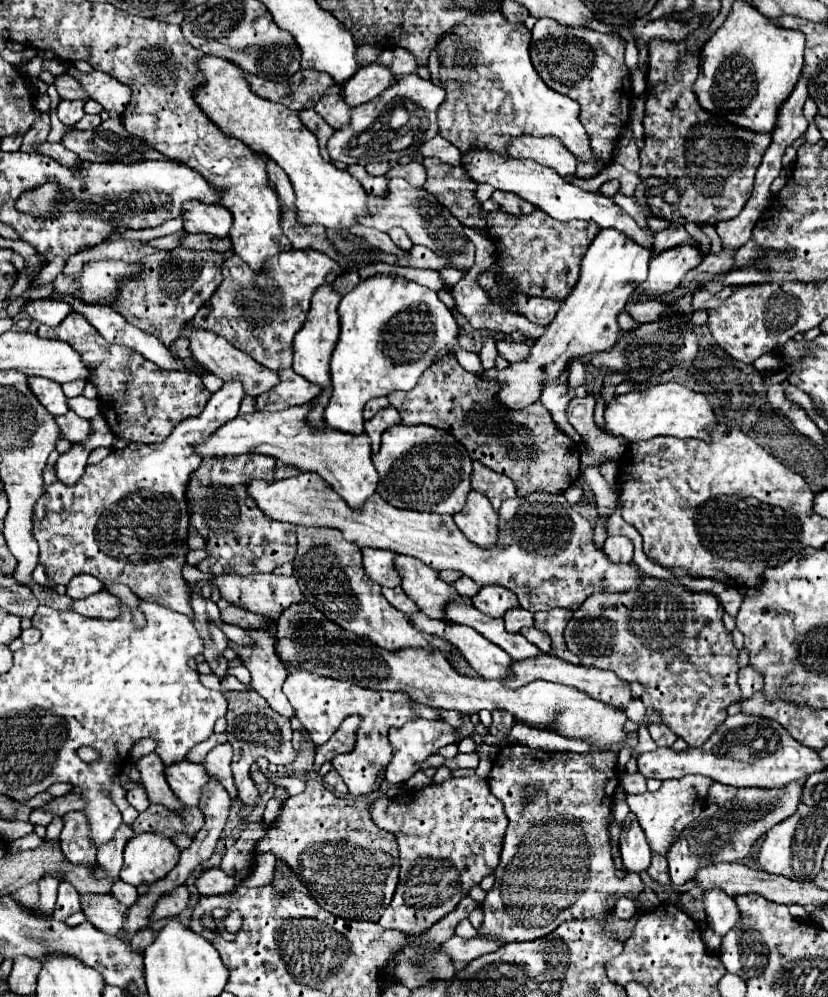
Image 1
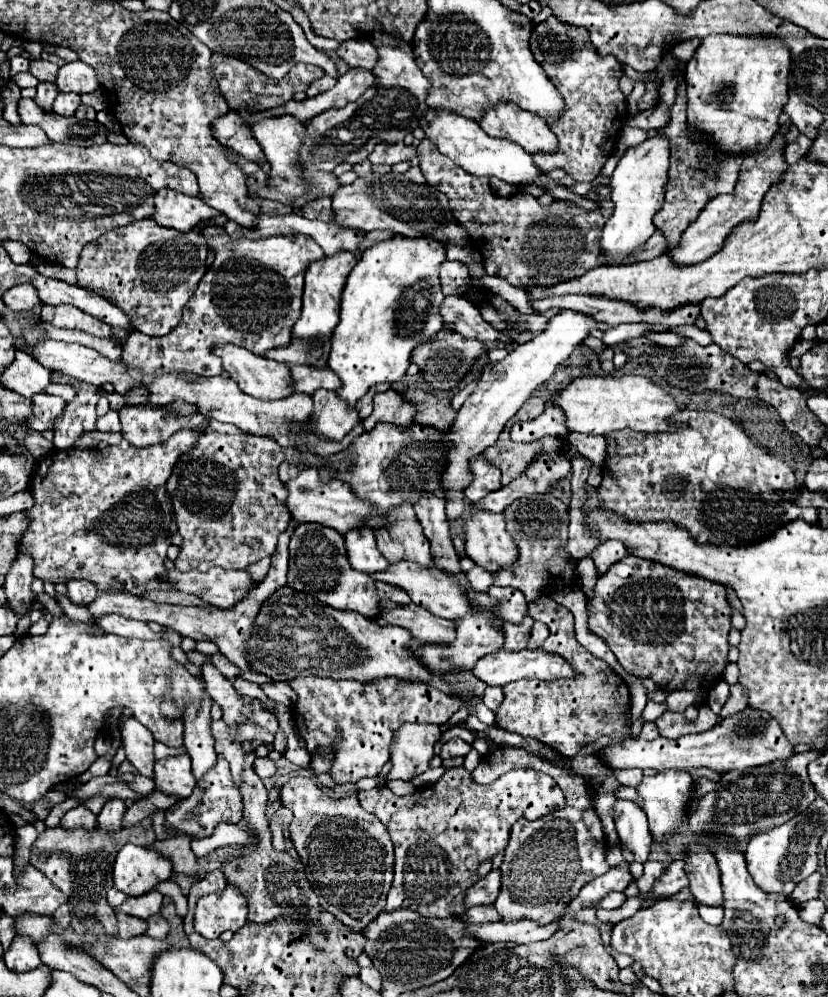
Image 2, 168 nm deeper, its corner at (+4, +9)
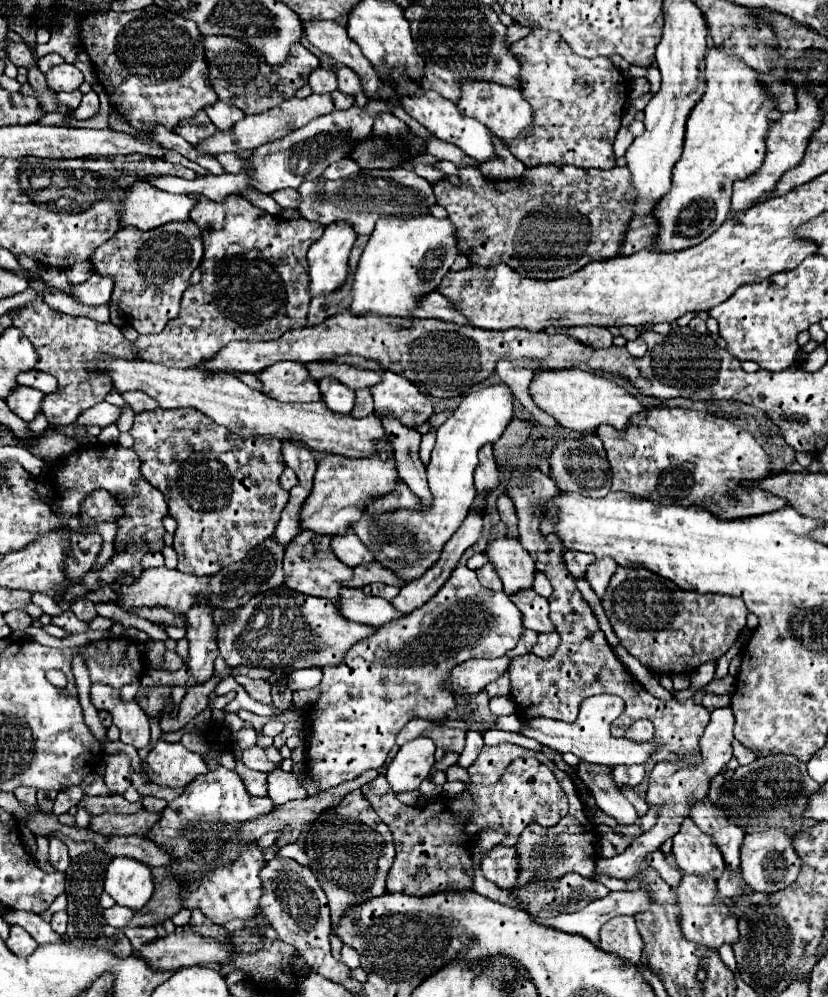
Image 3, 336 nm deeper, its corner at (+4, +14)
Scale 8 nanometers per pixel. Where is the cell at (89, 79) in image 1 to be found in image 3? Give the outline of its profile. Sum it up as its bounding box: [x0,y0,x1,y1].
[46,62,84,92]

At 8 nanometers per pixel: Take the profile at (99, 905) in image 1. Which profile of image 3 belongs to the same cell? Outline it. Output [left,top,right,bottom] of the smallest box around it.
[126,928,158,952]

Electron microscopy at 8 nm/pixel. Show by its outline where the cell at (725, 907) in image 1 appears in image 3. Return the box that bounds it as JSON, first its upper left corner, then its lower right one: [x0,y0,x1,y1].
[672,818,726,878]

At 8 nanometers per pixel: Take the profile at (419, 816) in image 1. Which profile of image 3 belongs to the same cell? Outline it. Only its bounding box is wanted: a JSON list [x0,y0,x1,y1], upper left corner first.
[362,758,568,896]

